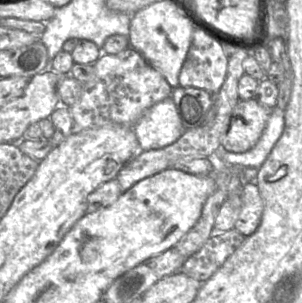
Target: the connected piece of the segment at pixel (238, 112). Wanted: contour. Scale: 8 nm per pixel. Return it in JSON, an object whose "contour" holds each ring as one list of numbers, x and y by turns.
{"contour":[[254,98,240,100,232,111,227,130,221,138,221,146,235,153,253,148,266,127,271,109]]}

